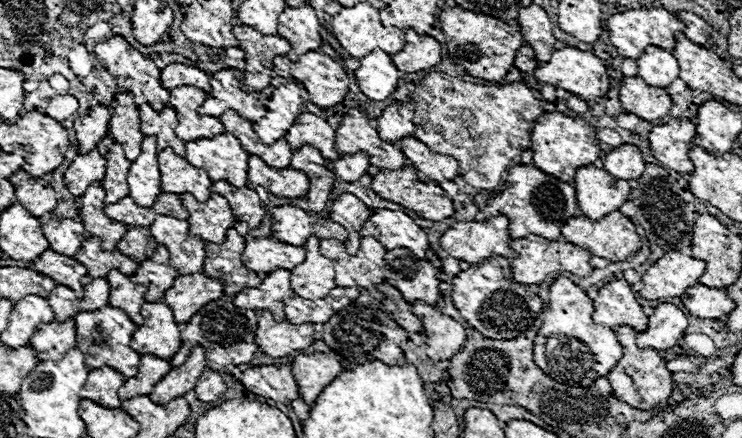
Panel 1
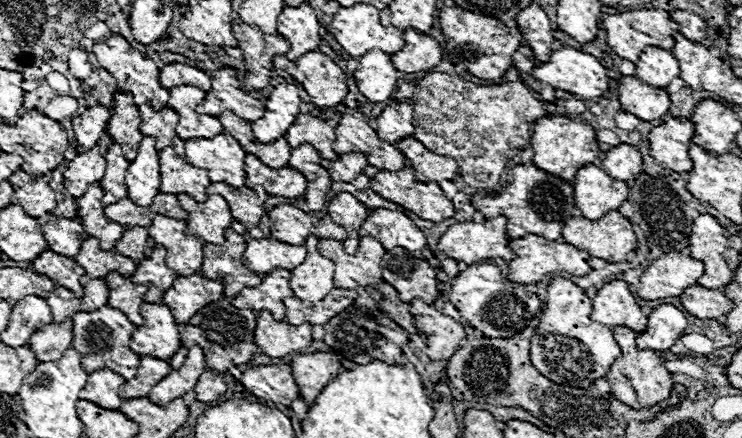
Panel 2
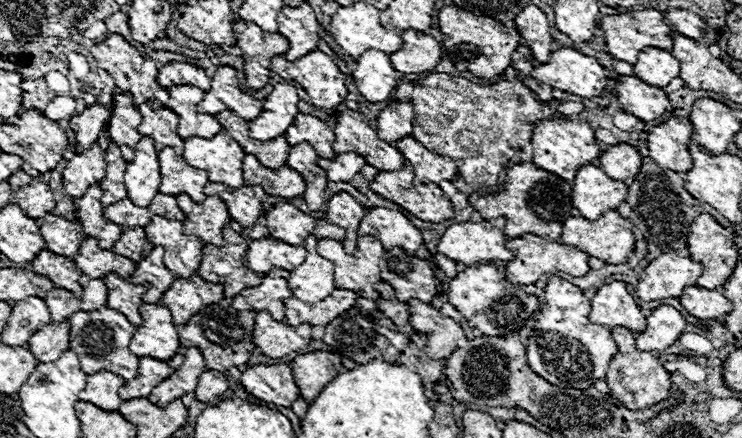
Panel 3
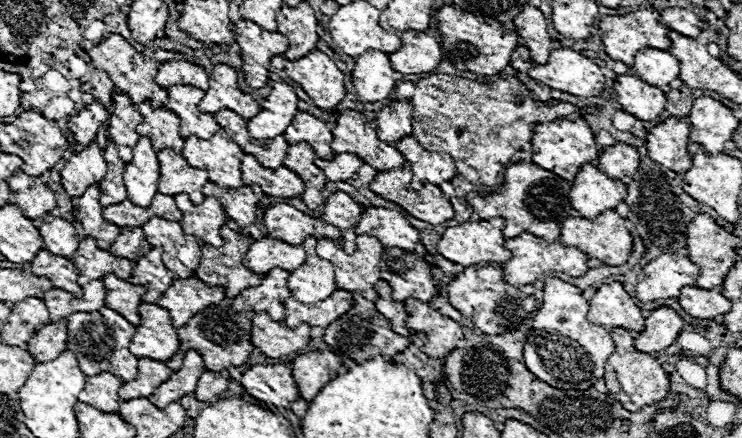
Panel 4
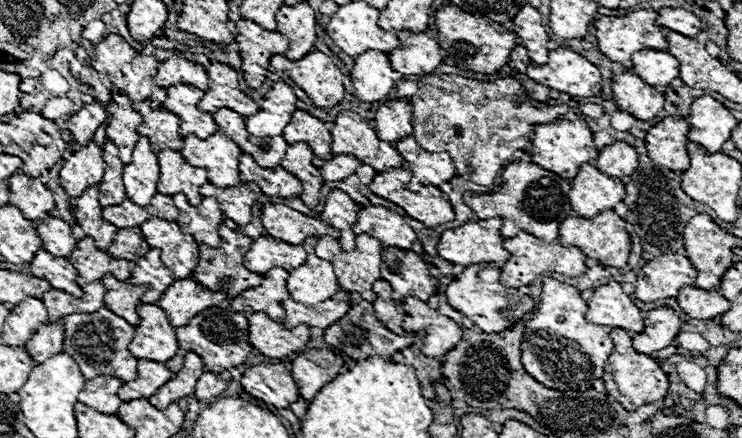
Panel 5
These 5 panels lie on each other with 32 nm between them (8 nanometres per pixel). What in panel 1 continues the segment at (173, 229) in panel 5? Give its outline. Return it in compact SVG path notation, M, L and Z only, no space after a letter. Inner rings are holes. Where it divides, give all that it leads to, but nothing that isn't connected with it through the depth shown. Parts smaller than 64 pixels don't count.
M156 216L150 232L158 244L168 248L170 264L180 274L202 272L206 260L204 240L190 236L186 220L178 220L172 216Z

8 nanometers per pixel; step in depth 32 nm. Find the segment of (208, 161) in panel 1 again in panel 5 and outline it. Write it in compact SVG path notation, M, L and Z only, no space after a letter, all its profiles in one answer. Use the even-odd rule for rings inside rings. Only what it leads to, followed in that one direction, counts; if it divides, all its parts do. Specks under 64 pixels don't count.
M222 130L214 132L206 140L186 136L182 148L182 156L188 160L188 164L208 170L208 180L212 184L230 188L242 184L238 170L240 154L242 154L240 146L232 142Z

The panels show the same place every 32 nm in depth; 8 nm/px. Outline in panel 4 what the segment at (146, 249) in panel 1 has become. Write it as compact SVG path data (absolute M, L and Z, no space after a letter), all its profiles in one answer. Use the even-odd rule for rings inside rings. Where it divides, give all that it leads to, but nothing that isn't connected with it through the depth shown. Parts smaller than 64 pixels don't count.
M142 228L122 230L120 236L116 238L116 242L110 248L110 252L114 256L122 256L122 258L128 258L128 260L134 260L134 262L140 260L142 256L146 256L150 250L152 250L152 246L148 244Z

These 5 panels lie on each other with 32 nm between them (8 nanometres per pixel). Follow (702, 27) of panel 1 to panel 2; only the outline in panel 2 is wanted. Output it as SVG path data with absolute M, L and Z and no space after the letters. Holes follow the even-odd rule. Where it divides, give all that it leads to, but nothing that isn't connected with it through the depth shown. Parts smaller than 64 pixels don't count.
M674 10L670 12L672 20L676 20L678 24L682 24L680 32L684 36L688 36L688 40L692 42L704 42L706 40L706 34L708 34L708 24L694 12L688 12L688 10Z

